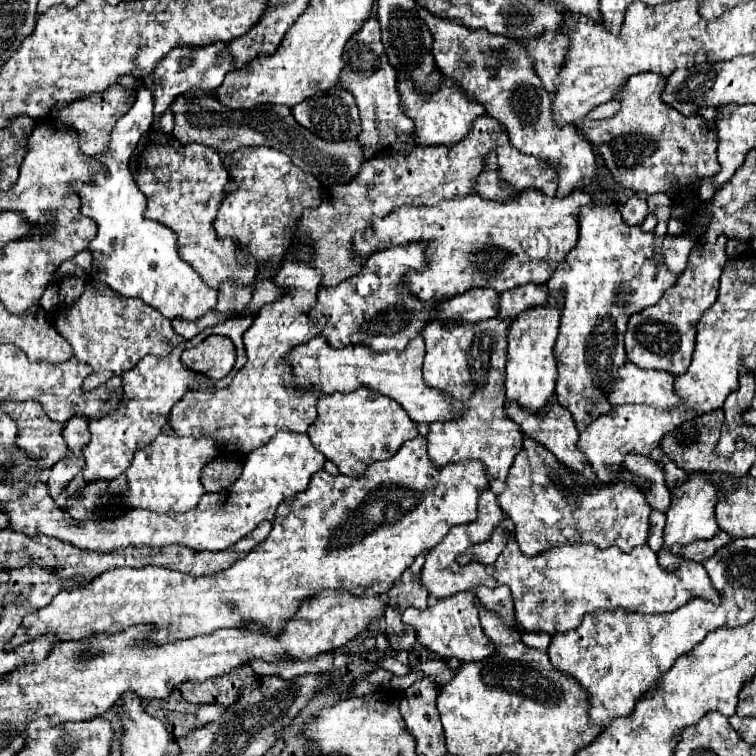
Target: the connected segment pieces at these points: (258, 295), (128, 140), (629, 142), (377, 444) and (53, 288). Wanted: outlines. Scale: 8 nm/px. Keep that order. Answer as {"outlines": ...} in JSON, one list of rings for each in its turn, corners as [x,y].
{"outlines":[[[[268,278],[268,280],[260,280],[256,282],[256,290],[254,290],[254,296],[248,304],[248,312],[252,314],[258,314],[258,310],[268,304],[268,302],[274,302],[282,296],[282,290],[274,284],[274,278]]],[[[142,86],[136,92],[134,106],[116,122],[106,154],[92,156],[102,166],[102,170],[92,176],[90,184],[76,180],[72,186],[82,200],[80,212],[98,224],[98,234],[90,242],[92,278],[104,282],[126,298],[140,298],[144,304],[158,310],[164,318],[184,318],[190,322],[212,310],[216,306],[218,294],[190,264],[180,260],[174,232],[158,222],[144,218],[147,199],[136,188],[128,170],[128,160],[140,136],[152,126],[152,108],[152,92]]],[[[642,72],[636,76],[630,76],[624,88],[620,90],[620,104],[622,110],[608,118],[608,120],[584,120],[582,126],[578,126],[580,134],[590,140],[598,152],[602,154],[606,166],[614,174],[616,182],[620,182],[624,188],[630,188],[638,194],[656,194],[666,192],[672,184],[688,184],[692,178],[706,178],[714,176],[720,170],[720,164],[716,160],[716,128],[714,122],[706,122],[702,116],[690,116],[678,114],[672,106],[666,106],[662,102],[666,80],[654,72]]],[[[366,386],[350,392],[350,394],[322,394],[318,398],[318,418],[310,426],[308,436],[318,452],[326,456],[326,460],[334,462],[338,470],[346,476],[360,478],[366,472],[370,462],[392,458],[400,446],[418,436],[418,430],[410,416],[398,406],[392,398],[378,394]]],[[[50,284],[44,292],[44,296],[40,298],[40,304],[44,310],[54,310],[58,306],[58,286]]]]}

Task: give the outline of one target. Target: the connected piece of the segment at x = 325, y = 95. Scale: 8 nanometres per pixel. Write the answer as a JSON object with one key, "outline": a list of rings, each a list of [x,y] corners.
{"outline":[[[332,88],[330,92],[318,92],[312,98],[294,106],[292,114],[298,124],[302,124],[312,134],[316,134],[318,138],[324,138],[324,140],[354,140],[362,128],[354,96],[344,88]]]}

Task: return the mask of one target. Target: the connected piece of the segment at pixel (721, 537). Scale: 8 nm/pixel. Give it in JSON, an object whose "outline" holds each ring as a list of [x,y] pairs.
{"outline":[[[720,532],[718,536],[710,538],[710,540],[702,540],[702,542],[692,542],[686,546],[670,546],[676,554],[682,554],[682,558],[692,560],[692,562],[704,562],[706,558],[712,558],[712,554],[716,554],[718,548],[730,544],[730,540],[734,540],[730,534]]]}

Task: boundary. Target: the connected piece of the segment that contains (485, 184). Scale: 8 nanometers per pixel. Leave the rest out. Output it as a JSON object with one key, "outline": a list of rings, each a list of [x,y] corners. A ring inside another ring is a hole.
{"outline":[[[488,154],[486,156],[486,170],[484,174],[478,178],[478,184],[476,184],[476,192],[486,198],[486,200],[510,200],[514,196],[518,196],[518,192],[506,188],[506,184],[502,180],[498,180],[498,166],[496,166],[496,158],[494,154]]]}

